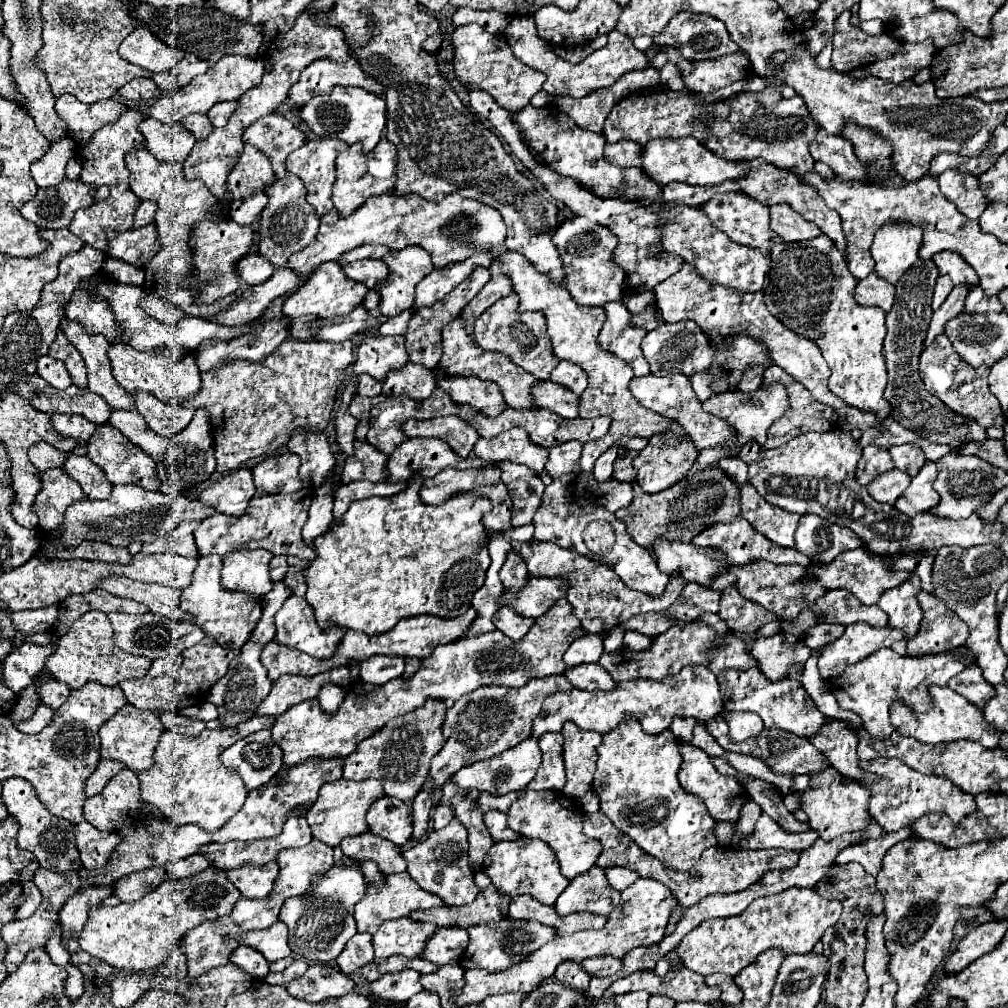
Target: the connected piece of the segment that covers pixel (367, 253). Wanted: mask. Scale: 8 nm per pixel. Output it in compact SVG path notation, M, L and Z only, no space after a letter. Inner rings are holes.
M358 246L350 252L346 252L346 256L342 256L342 260L338 262L356 262L356 260L364 260L364 258L382 258L388 252L386 246Z

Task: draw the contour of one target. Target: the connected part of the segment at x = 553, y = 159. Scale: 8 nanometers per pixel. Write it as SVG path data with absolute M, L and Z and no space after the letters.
M528 104L520 112L512 114L512 120L524 128L524 144L536 152L536 156L540 156L554 172L574 178L578 184L590 188L596 196L636 200L640 204L656 202L662 198L662 188L652 182L640 168L624 170L604 160L604 136L578 128L574 120L558 106L550 104L544 108L534 108Z

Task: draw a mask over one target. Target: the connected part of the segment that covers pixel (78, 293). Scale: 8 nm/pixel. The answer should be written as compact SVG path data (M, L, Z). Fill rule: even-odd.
M74 290L70 304L66 306L66 318L80 322L90 334L104 334L108 342L118 342L118 328L112 318L110 304L88 298L88 290Z

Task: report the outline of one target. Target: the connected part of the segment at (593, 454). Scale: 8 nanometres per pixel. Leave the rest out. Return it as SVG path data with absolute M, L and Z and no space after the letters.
M502 252L496 256L496 260L502 264L502 274L506 274L512 280L514 292L520 298L520 308L522 310L538 310L546 314L546 322L548 322L548 334L552 338L552 346L554 346L554 354L560 360L568 360L578 364L586 374L588 374L588 388L586 392L582 392L580 396L580 416L582 418L596 418L596 416L610 416L612 418L612 426L608 430L608 434L596 442L586 442L584 450L582 450L582 458L580 458L580 466L584 472L594 470L594 462L598 456L602 456L618 438L622 436L642 436L642 438L652 438L658 432L672 432L676 434L676 438L686 438L686 432L682 432L678 428L678 424L670 424L670 420L662 420L662 416L658 416L656 412L640 406L628 384L634 378L632 368L618 360L618 356L610 356L608 352L602 352L602 348L598 348L598 334L602 330L602 324L606 320L604 308L586 308L576 304L566 286L564 284L556 284L552 282L546 274L538 272L522 254L518 252Z

